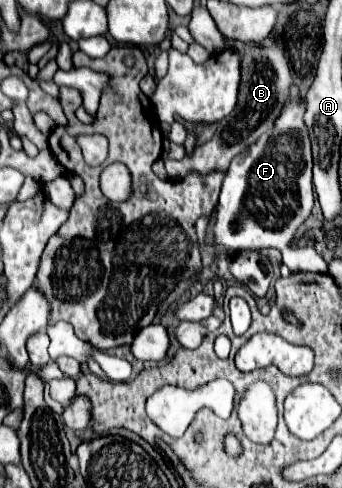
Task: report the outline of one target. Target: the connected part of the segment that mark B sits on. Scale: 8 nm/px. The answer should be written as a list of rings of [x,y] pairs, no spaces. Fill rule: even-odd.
[[[229,41],[229,47],[243,55],[243,77],[241,77],[241,91],[239,91],[239,103],[237,111],[233,115],[227,115],[215,131],[215,137],[203,145],[197,145],[191,155],[187,155],[181,161],[167,159],[165,169],[171,179],[183,179],[189,173],[207,175],[213,171],[227,171],[231,159],[245,151],[259,135],[269,131],[277,119],[277,113],[281,113],[281,107],[285,105],[285,95],[291,95],[293,81],[289,73],[289,63],[283,55],[283,51],[273,43],[265,41],[265,47],[257,43],[233,43]]]

